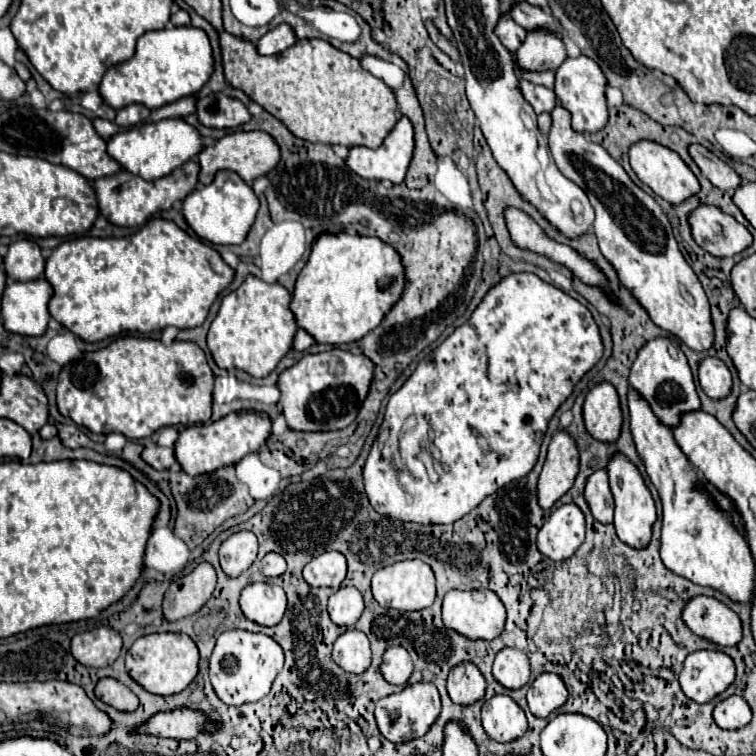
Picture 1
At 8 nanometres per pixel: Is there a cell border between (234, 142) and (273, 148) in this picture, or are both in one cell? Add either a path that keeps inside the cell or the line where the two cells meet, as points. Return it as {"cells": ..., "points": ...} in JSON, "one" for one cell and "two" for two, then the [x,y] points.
{"cells":"one","points":[[254,147]]}

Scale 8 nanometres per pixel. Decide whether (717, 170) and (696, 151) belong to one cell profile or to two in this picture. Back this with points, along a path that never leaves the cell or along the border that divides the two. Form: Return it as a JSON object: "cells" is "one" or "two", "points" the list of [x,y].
{"cells":"one","points":[[707,163]]}

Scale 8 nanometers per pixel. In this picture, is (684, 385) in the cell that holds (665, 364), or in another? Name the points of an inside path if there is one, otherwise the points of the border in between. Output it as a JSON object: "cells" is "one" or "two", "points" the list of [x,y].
{"cells":"one","points":[[684,383]]}

